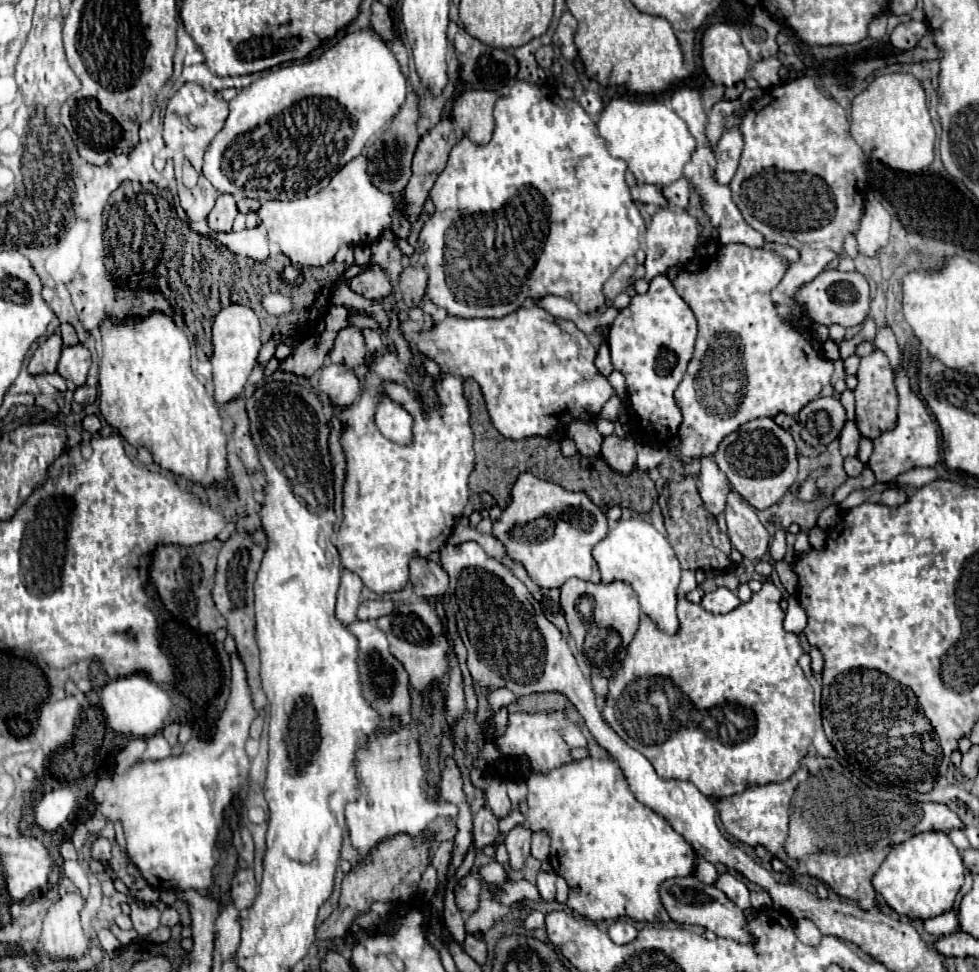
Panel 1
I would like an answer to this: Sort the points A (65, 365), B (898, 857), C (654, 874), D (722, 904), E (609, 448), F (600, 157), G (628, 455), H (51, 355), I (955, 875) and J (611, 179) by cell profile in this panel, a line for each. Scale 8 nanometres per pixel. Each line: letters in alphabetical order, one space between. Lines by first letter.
A
B I
C
D
E G
F J
H

